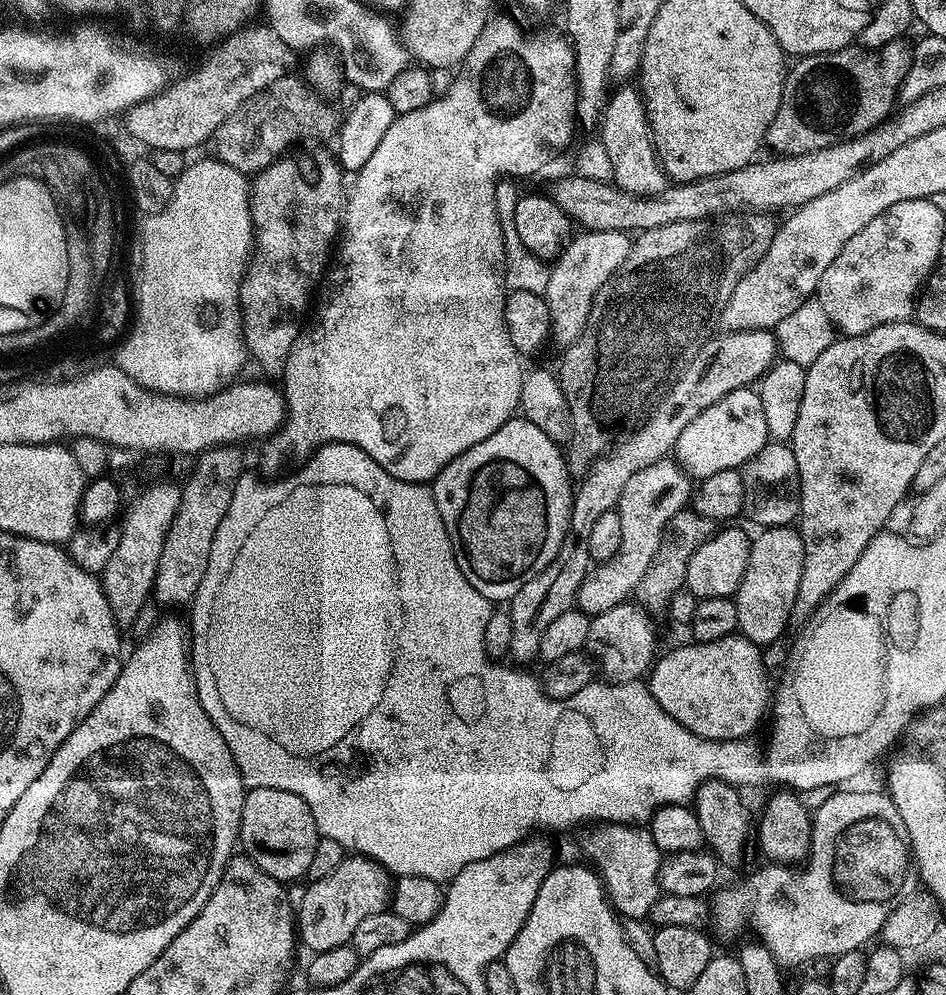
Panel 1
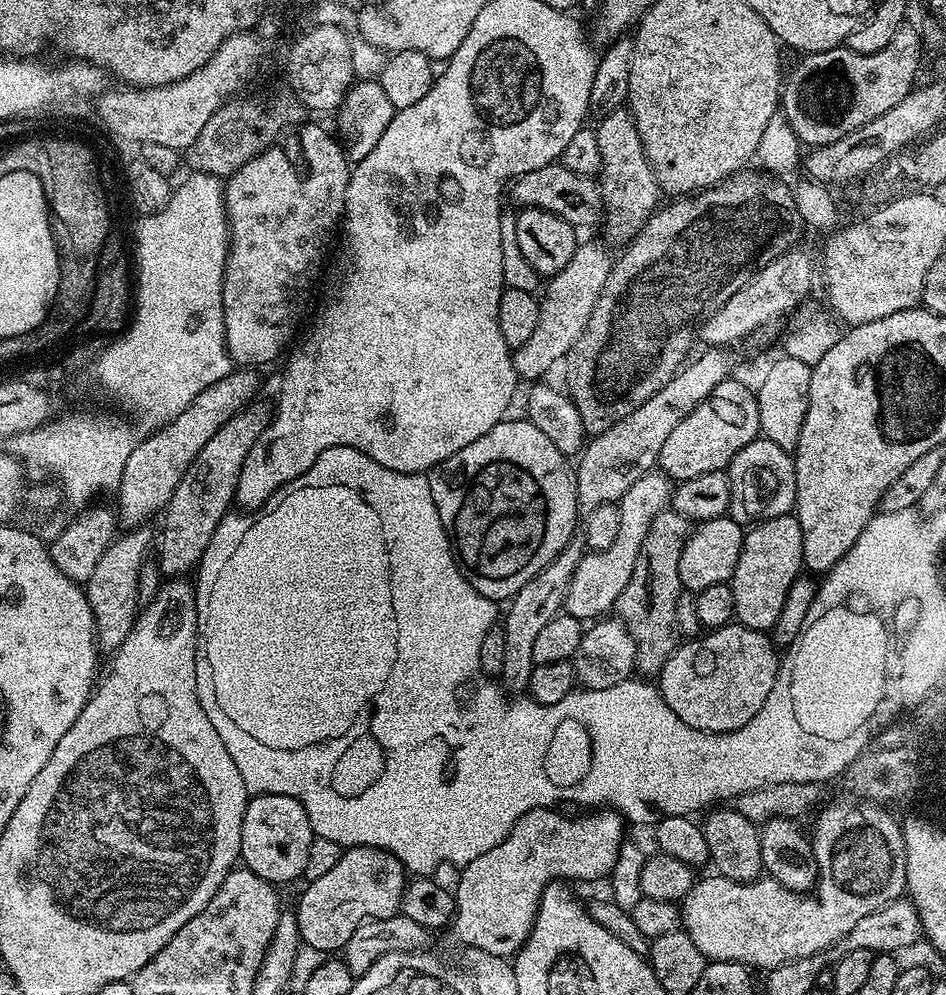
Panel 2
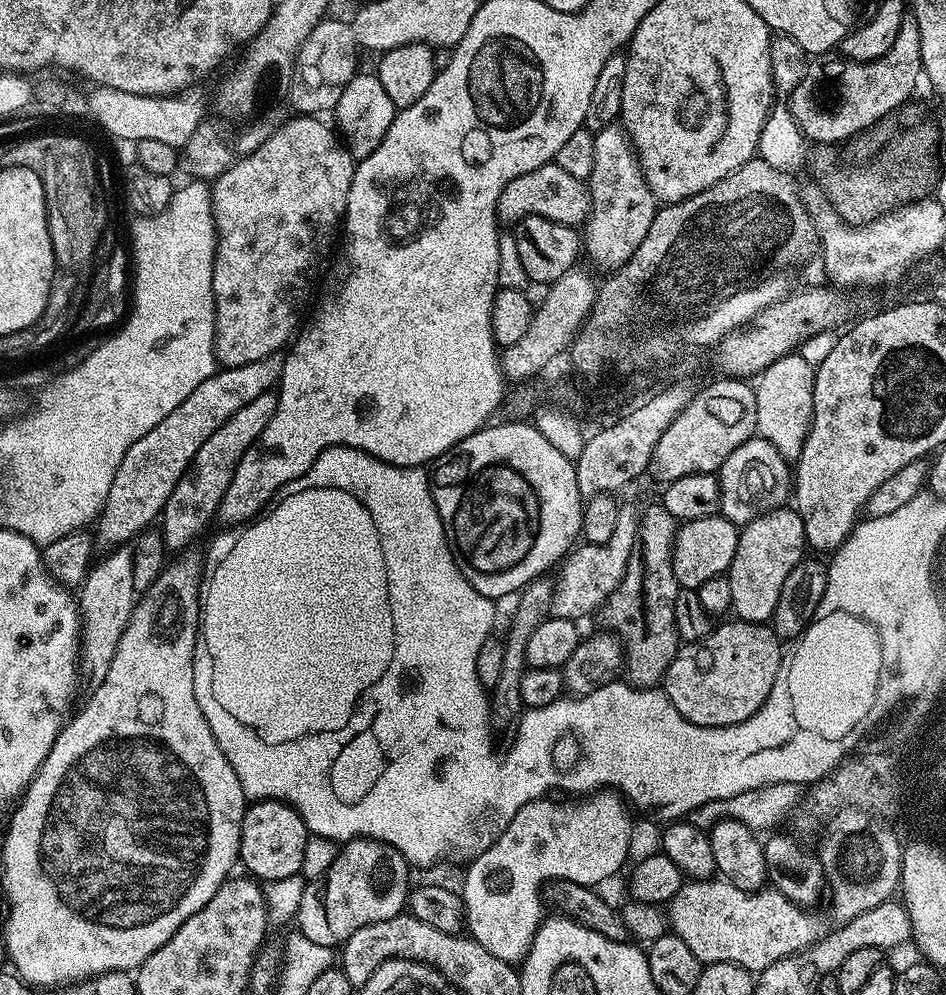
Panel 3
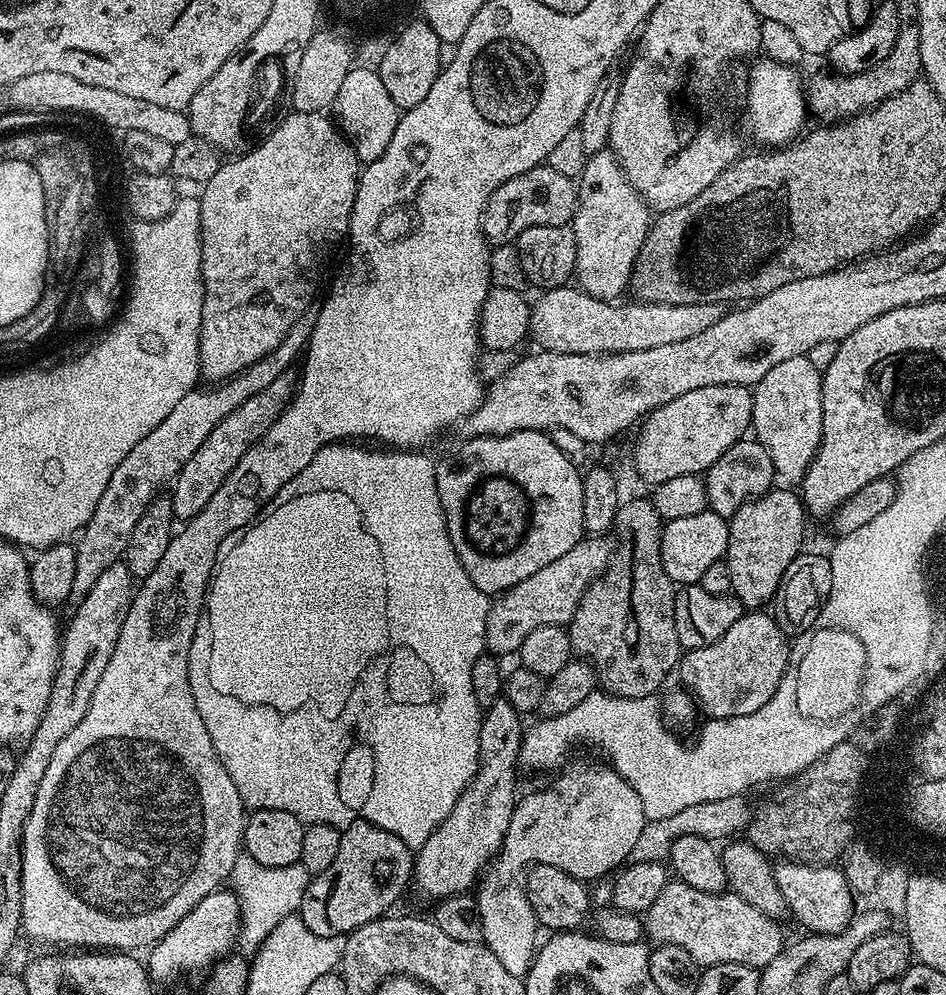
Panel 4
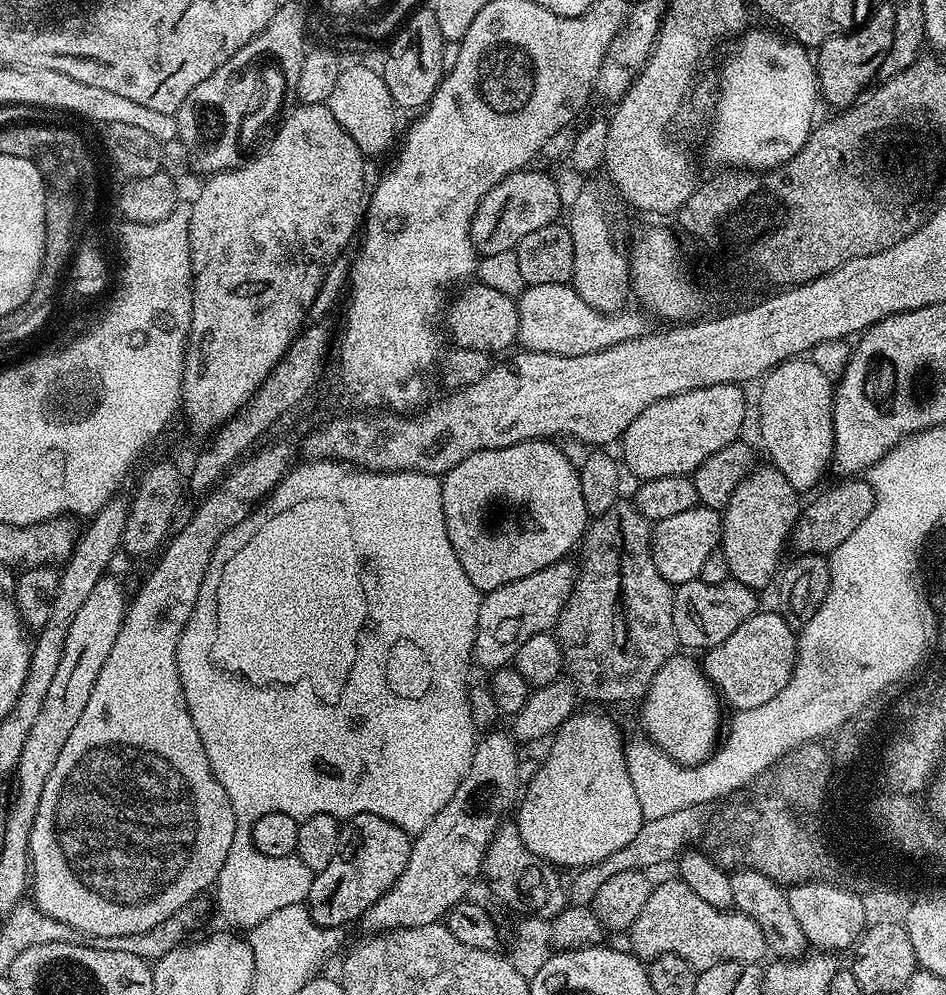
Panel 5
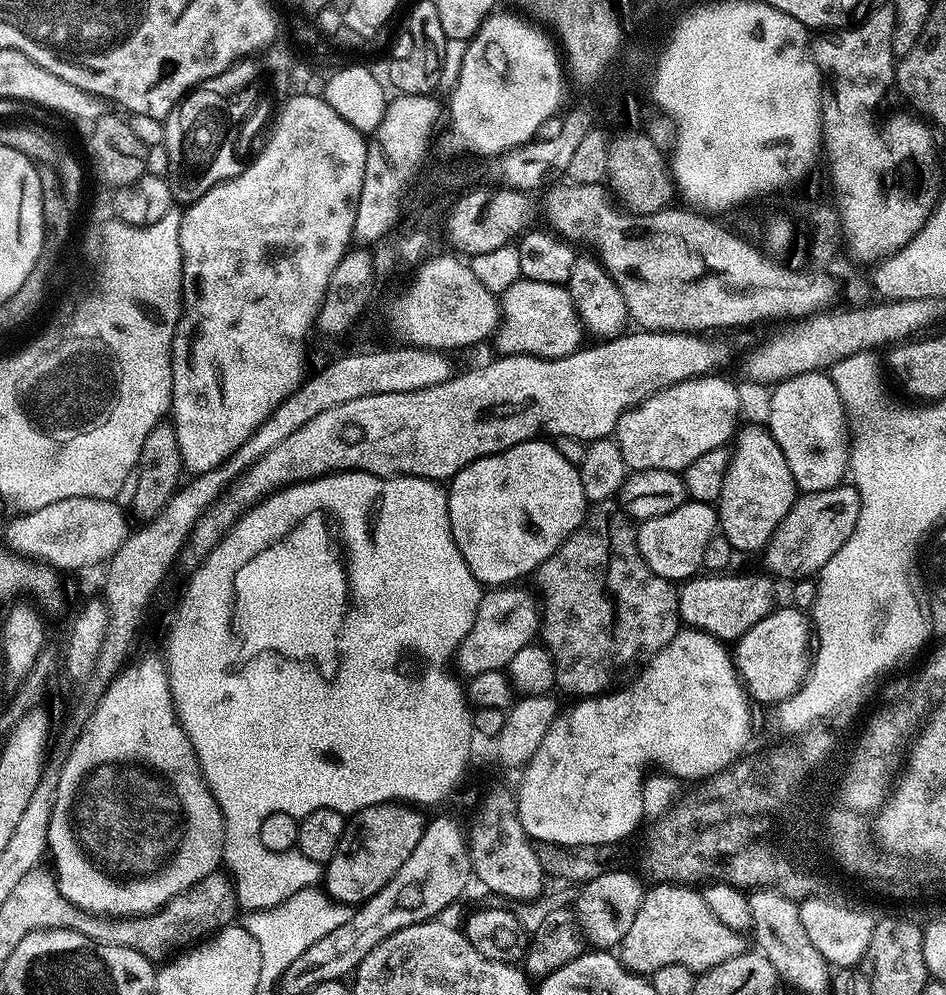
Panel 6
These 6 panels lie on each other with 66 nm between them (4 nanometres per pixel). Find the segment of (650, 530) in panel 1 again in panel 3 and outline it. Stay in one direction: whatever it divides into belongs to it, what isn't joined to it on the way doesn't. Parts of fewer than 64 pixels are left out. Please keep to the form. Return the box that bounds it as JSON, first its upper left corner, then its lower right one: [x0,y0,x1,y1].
[550,514,637,622]

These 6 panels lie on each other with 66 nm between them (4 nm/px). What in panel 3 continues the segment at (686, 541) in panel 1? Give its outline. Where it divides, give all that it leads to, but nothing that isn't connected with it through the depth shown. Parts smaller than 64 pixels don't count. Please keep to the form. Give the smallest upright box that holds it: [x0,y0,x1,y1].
[598,503,682,688]

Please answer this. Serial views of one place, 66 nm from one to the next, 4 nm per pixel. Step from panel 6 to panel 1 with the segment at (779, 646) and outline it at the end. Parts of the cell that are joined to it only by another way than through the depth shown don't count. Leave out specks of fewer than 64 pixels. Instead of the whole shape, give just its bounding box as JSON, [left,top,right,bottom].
[646,634,770,740]

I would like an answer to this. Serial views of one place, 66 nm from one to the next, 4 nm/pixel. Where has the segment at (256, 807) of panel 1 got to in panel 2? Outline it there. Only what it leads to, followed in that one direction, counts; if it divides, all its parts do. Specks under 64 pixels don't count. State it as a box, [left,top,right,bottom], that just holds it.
[240,792,313,886]

